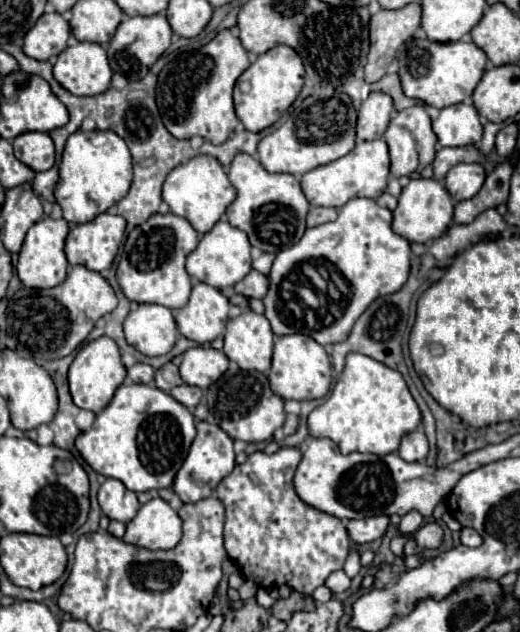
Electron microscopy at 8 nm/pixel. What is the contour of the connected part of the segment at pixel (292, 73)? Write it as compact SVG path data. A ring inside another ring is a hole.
M277 45L269 49L267 53L259 55L257 61L243 71L243 75L235 83L233 101L235 101L235 113L245 125L247 131L263 131L269 125L273 125L297 99L301 87L303 87L303 63L301 57L285 45Z

